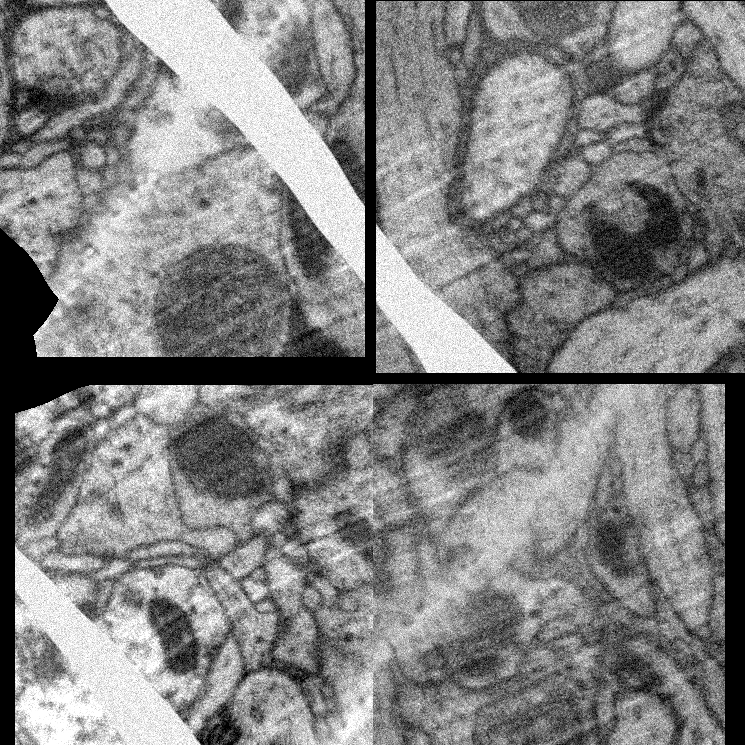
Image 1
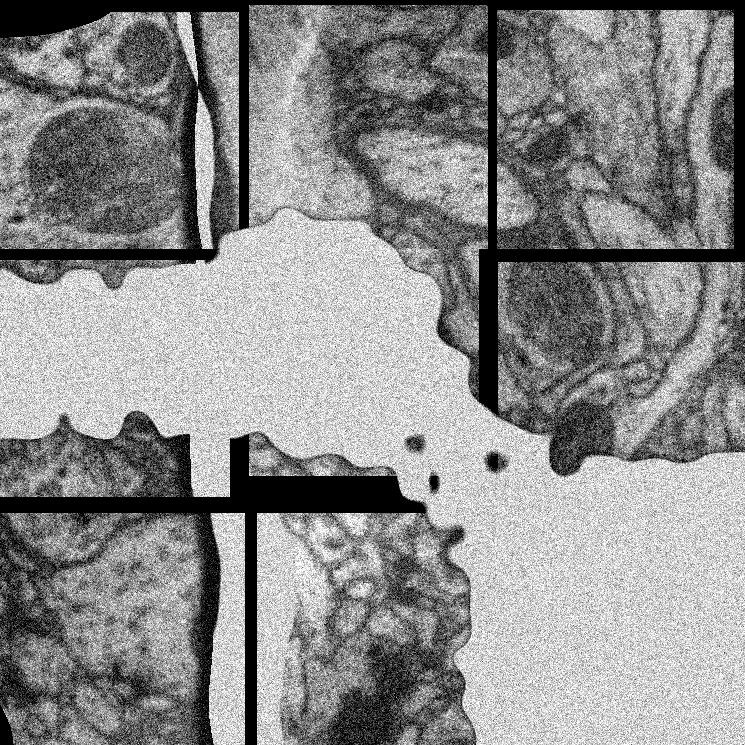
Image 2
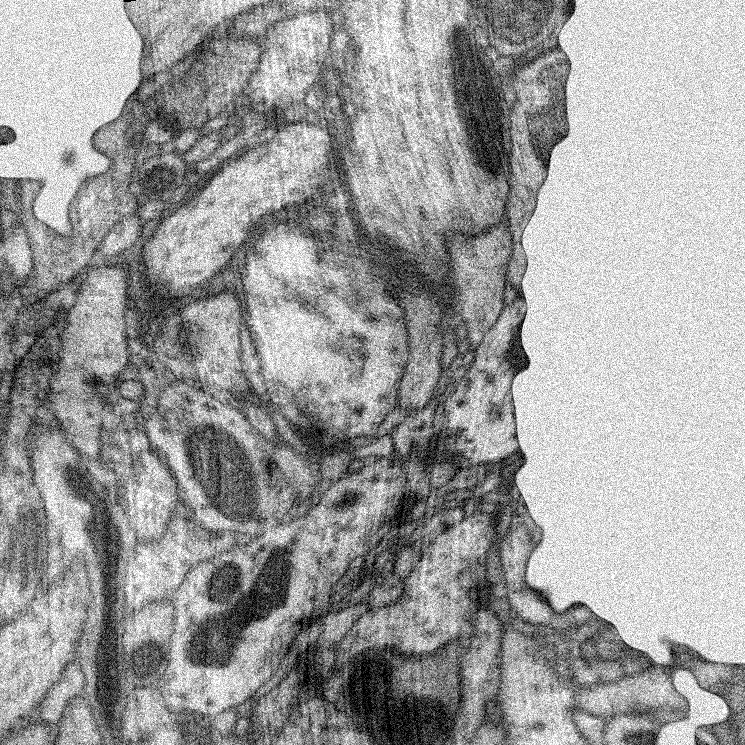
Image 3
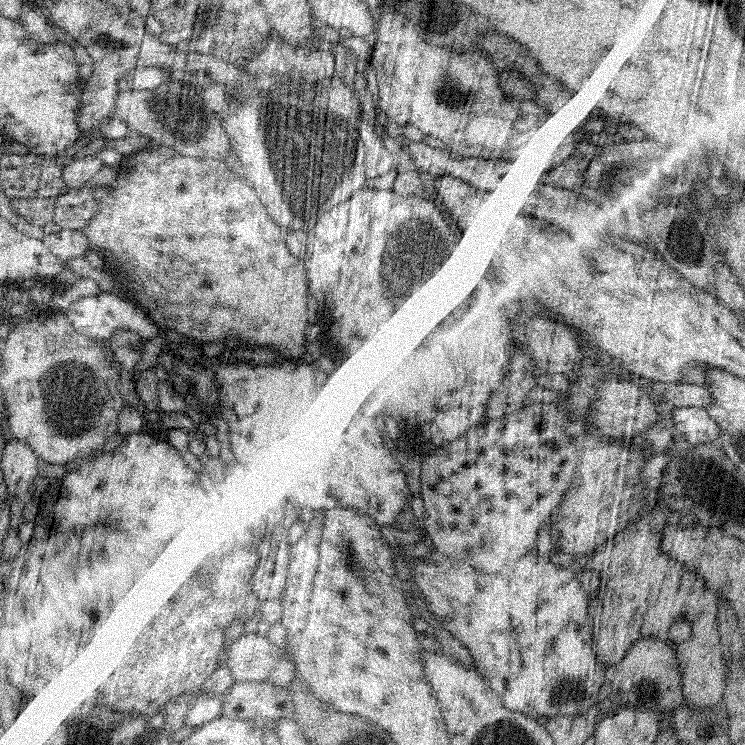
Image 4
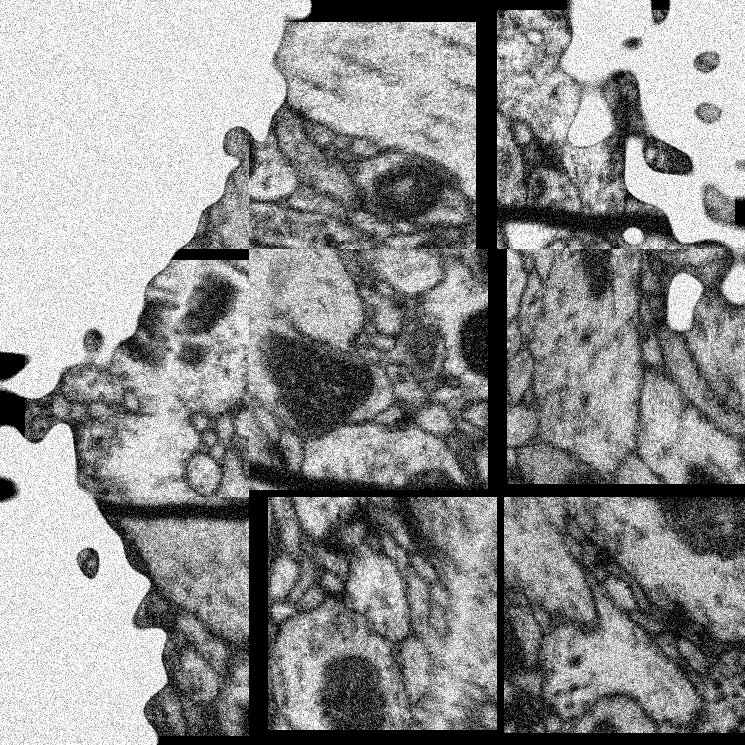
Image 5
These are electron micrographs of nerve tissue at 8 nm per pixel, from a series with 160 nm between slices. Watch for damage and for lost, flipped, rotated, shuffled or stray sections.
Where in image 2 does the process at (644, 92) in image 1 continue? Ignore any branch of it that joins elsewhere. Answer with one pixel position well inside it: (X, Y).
(583, 175)

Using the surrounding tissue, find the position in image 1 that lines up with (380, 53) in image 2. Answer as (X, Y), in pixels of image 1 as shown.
(557, 275)

